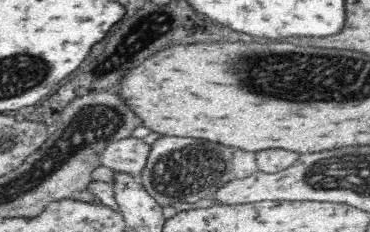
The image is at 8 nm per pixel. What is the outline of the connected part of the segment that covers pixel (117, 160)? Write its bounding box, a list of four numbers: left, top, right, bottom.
[100,137,151,176]

